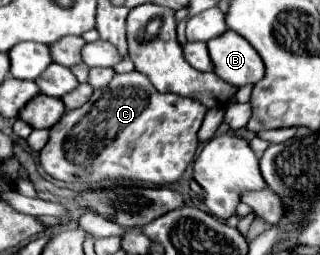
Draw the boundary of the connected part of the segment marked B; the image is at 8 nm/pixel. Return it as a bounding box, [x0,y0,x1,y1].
[207,30,265,88]

